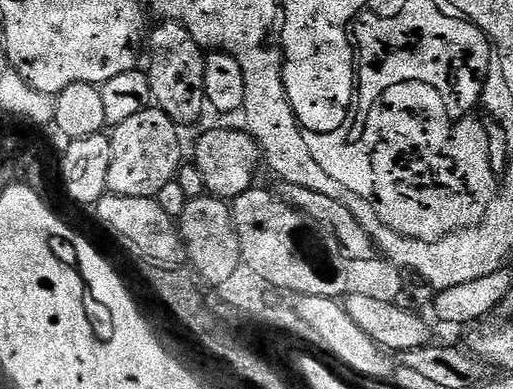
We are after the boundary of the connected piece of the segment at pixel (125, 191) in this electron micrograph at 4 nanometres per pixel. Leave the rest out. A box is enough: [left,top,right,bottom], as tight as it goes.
[108,105,180,199]

